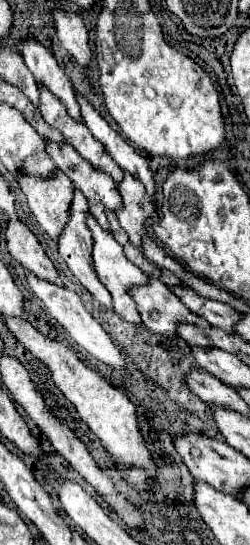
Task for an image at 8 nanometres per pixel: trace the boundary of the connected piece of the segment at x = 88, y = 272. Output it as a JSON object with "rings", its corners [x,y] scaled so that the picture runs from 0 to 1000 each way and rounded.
{"rings":[[[300,345],[300,378],[284,378],[284,407],[268,407],[268,422],[252,422],[252,437],[236,437],[236,466],[268,481],[292,506],[372,539],[372,547],[428,569],[452,569],[452,547],[428,528],[396,517],[372,481],[372,433],[348,418],[356,378],[332,356]]]}

